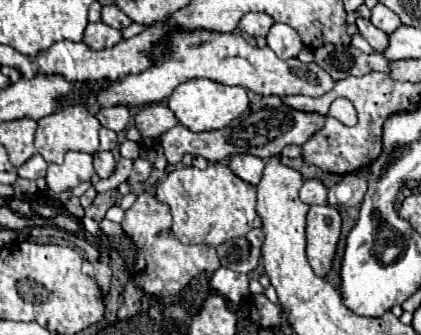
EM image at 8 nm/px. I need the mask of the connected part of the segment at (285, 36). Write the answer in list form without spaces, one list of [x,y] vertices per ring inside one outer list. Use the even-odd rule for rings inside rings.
[[[276,23],[272,25],[270,33],[268,33],[268,47],[280,57],[280,59],[290,59],[290,57],[298,57],[298,53],[304,49],[304,43],[300,39],[300,35],[284,23]]]

